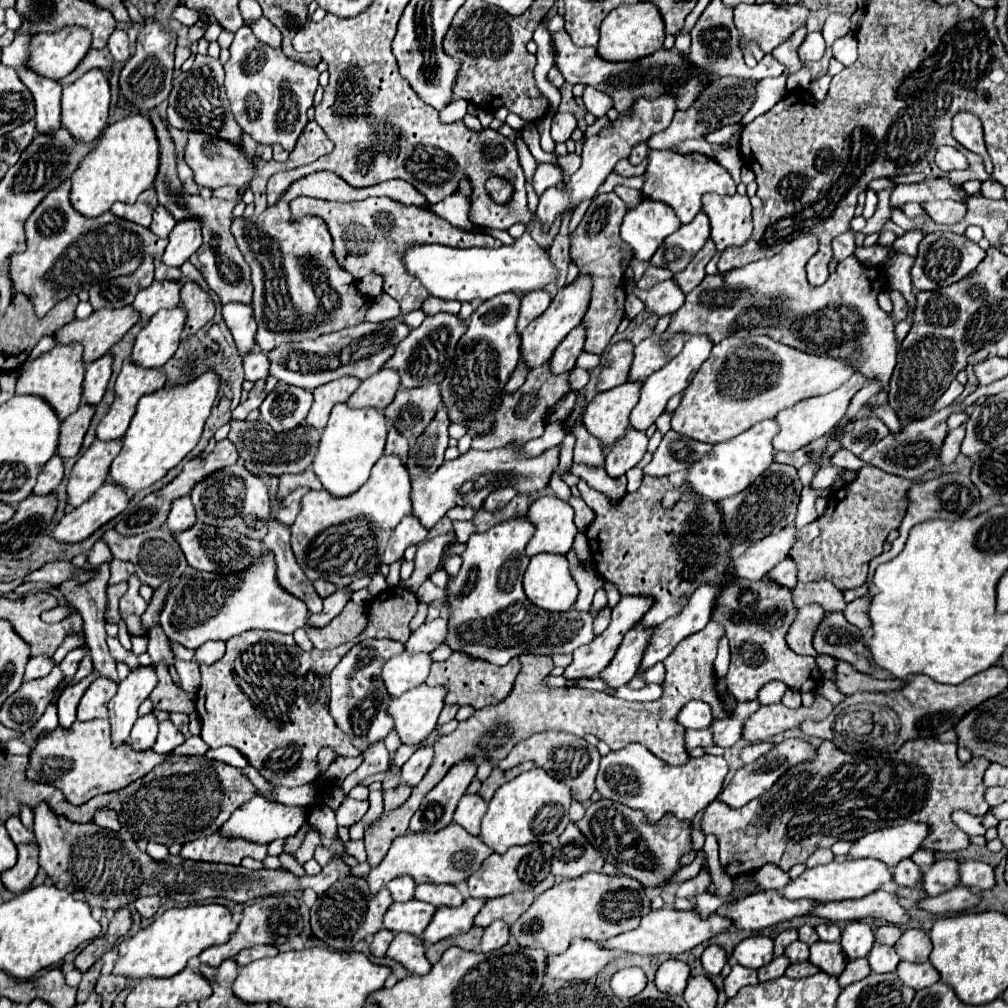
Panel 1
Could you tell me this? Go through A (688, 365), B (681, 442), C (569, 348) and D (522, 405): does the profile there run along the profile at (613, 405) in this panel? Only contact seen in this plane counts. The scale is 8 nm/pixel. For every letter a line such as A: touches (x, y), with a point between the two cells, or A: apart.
A: touches (636, 403)
B: apart
C: apart
D: apart

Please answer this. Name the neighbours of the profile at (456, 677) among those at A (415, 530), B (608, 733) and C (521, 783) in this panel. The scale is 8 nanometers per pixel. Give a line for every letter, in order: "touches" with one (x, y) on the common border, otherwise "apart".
A: apart
B: touches (510, 688)
C: apart

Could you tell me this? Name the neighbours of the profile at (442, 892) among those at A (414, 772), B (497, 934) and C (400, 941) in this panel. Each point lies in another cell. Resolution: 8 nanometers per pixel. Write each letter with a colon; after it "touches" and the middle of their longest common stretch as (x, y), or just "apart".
A: apart
B: apart
C: apart

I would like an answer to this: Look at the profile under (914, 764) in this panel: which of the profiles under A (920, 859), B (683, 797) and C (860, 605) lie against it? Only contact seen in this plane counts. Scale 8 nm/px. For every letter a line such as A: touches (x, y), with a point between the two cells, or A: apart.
A: touches (927, 849)
B: touches (710, 803)
C: apart

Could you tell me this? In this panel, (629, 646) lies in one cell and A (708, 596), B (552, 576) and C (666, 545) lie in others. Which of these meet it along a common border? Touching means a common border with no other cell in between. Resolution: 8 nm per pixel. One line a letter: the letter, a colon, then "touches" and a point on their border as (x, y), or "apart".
A: touches (645, 650)
B: apart
C: touches (642, 627)

